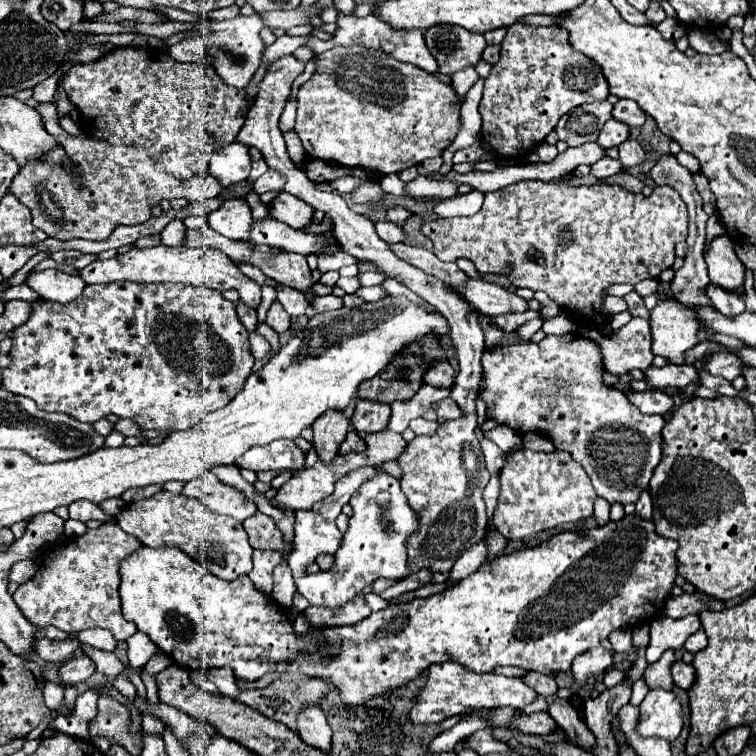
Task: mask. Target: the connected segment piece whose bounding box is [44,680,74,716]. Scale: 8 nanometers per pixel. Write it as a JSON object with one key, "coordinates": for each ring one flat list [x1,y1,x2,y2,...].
{"coordinates":[[46,680,46,684,44,684,44,700,50,706,50,710,58,710,62,716,70,716,74,712,72,708,68,708,64,704,64,688,60,688,54,682]]}

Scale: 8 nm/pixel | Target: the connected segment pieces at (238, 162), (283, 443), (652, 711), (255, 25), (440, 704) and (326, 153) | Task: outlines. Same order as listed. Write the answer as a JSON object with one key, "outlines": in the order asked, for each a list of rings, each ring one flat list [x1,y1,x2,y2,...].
{"outlines":[[[232,142,226,148,220,148,212,154,210,170,226,188,230,184,246,180,250,176,250,164,252,160,248,154,248,146,240,142]],[[276,440,262,448,250,448,234,464,238,468,248,468,254,472,260,470,302,470,306,452,302,452,292,440]],[[650,690,640,704,638,732,642,736,658,736,664,740,676,740,684,724,684,712,674,692]],[[258,14,252,16,236,16,230,20,210,20,207,17,194,23,193,31,198,34,193,37,184,38,182,42,174,44,168,54,176,62,192,62,192,64,204,64,206,55,210,55,213,61,209,64,224,80,224,84,234,86,234,88,246,88,256,70,262,64,262,52,264,52,264,42,260,40,260,30,264,28,262,20]],[[444,662,430,666,426,688,420,692,412,714,414,722,442,722,452,716,462,716,478,708,522,708,536,698,536,690,530,688,522,678,508,678,500,674,476,674,462,664]],[[332,48,326,50,322,54,316,54,316,70,312,74,312,78,300,86,300,94,298,94,298,116,296,116,296,134,302,140,302,146,306,150,308,156,312,158,320,158,326,162,334,162,334,164,342,164,342,166,366,166,366,170,382,170,382,172,400,172,402,168,398,164,406,164,406,168,416,166,420,162,424,162,426,158,436,158,442,156,442,152,454,142,458,130,460,130,460,96,456,94,456,90,442,82,438,76,424,72,422,68,414,66,414,64,404,64,394,60,392,56,388,56,382,50,372,50,372,48,364,48,364,52,356,52,356,48]]]}

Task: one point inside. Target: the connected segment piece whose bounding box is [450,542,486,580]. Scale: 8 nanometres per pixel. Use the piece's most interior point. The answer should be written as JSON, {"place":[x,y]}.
{"place":[471,560]}

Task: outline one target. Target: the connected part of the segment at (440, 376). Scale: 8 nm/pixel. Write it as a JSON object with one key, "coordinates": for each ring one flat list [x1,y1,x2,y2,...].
{"coordinates":[[448,360,432,364,424,372,424,382,430,384,430,386,436,386,436,388,452,388,452,384,454,384,454,370,448,364]]}

